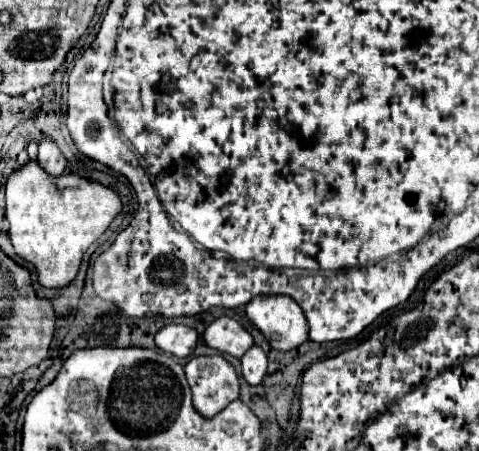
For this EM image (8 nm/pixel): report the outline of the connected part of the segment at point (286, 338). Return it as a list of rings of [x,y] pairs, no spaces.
[[[255,296],[247,304],[249,320],[277,350],[293,350],[309,338],[307,318],[291,296]]]

